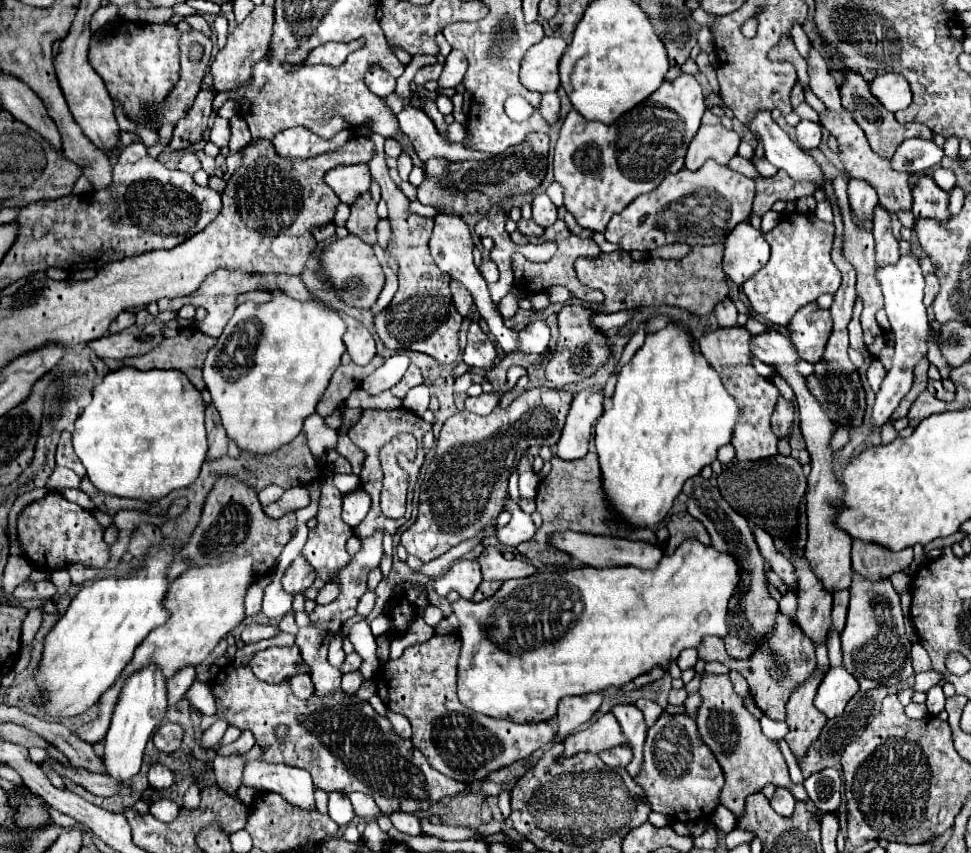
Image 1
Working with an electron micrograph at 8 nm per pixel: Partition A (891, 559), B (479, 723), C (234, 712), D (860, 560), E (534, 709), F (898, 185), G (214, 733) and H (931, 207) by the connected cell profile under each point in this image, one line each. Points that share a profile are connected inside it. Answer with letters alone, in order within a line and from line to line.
A D
B
C
E
F
G
H

